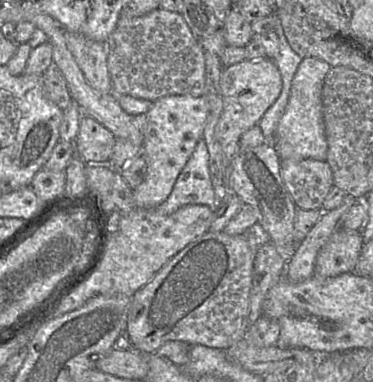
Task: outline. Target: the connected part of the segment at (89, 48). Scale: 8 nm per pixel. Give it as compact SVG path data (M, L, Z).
M69 31L65 32L65 42L87 82L102 93L112 93L107 42L94 41Z

